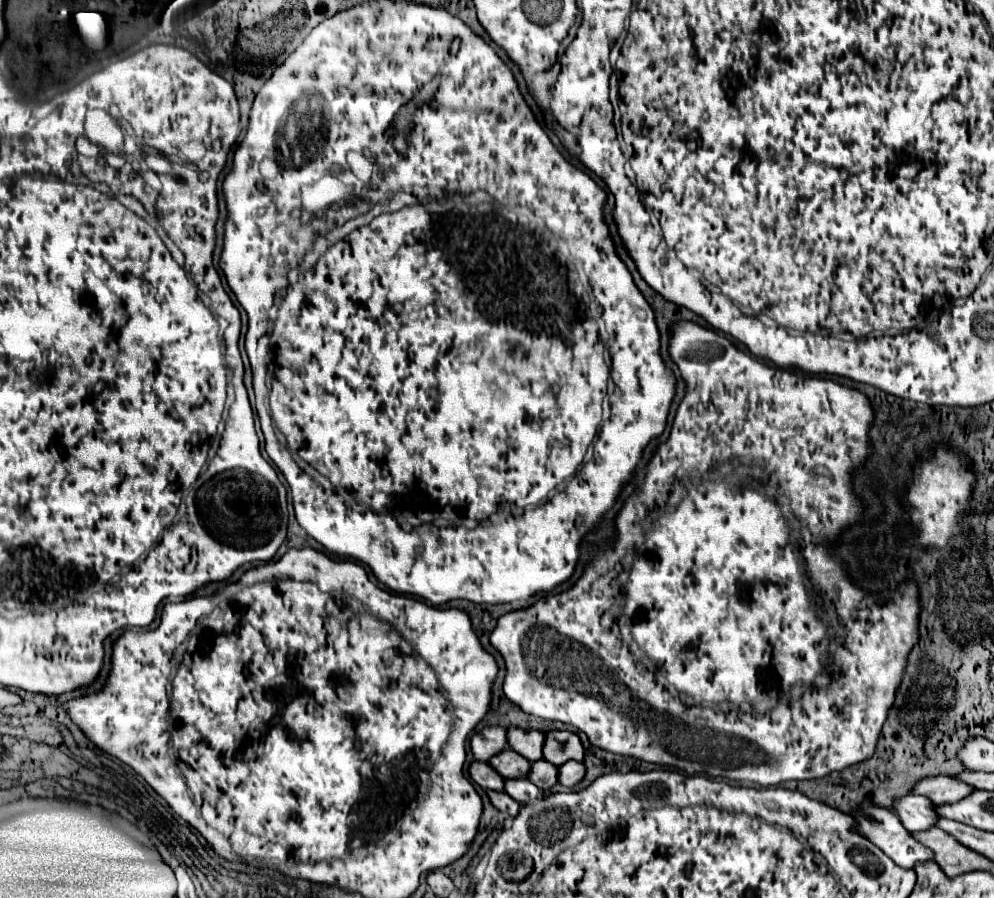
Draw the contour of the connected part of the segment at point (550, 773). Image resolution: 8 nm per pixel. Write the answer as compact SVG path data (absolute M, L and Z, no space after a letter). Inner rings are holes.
M536 760L532 762L532 774L528 774L528 778L540 790L550 790L558 784L558 766L552 766L548 760Z

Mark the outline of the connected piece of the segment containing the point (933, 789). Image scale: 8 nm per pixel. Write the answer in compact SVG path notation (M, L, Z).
M936 776L936 778L924 778L924 782L920 782L920 786L916 786L914 794L924 794L934 804L948 804L948 802L958 802L960 798L966 798L974 790L976 788L972 788L966 782L960 782L958 778Z

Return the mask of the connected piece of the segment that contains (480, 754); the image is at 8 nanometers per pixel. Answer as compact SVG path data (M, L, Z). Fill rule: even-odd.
M488 726L472 736L470 748L476 760L488 762L492 756L506 748L506 730L500 726Z

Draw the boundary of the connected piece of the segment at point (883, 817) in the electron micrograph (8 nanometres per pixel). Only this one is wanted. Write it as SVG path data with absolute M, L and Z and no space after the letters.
M864 802L864 810L854 816L858 820L860 834L874 842L898 866L914 868L916 862L928 862L934 858L932 850L922 846L912 832L908 832L894 812L872 806L872 802Z

